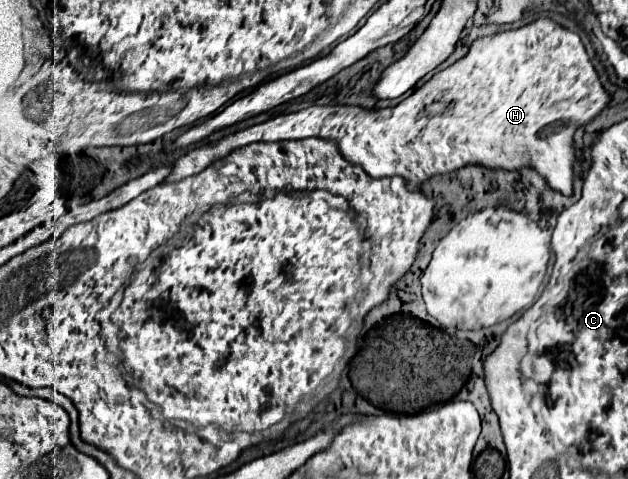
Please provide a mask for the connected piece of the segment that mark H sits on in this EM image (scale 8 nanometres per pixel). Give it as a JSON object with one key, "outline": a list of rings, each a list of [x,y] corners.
{"outline":[[[538,19],[516,31],[508,31],[490,39],[476,41],[464,59],[456,61],[452,67],[444,69],[442,73],[436,73],[412,97],[408,97],[406,101],[402,101],[400,105],[392,109],[368,111],[362,107],[326,105],[326,107],[308,107],[304,111],[290,113],[290,115],[278,115],[260,125],[232,133],[220,139],[216,145],[208,145],[208,147],[204,145],[200,149],[186,153],[184,157],[176,161],[176,167],[172,169],[172,175],[168,177],[168,181],[180,181],[184,177],[196,175],[202,169],[206,169],[212,161],[226,157],[232,149],[244,147],[248,143],[324,137],[324,139],[336,141],[340,147],[340,153],[350,163],[360,165],[370,177],[400,175],[408,181],[410,189],[420,187],[426,179],[430,179],[430,175],[450,173],[468,163],[480,163],[486,167],[502,167],[510,171],[520,167],[532,167],[548,181],[552,189],[560,191],[562,195],[572,195],[572,175],[574,175],[572,173],[572,163],[574,163],[572,135],[580,125],[586,125],[588,121],[592,121],[608,105],[608,101],[610,101],[610,95],[600,85],[598,75],[588,59],[588,53],[584,45],[580,43],[580,37],[556,25],[552,19]]]}

